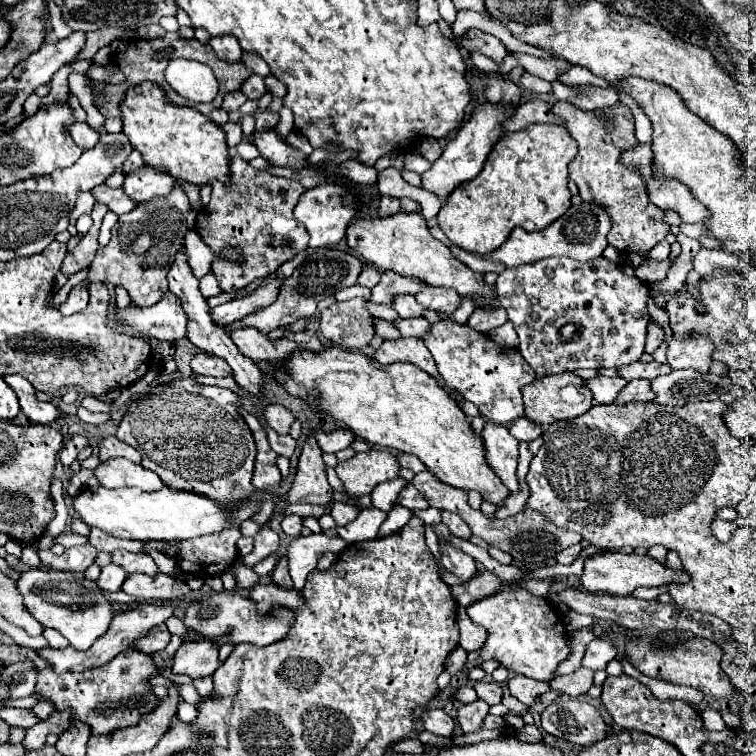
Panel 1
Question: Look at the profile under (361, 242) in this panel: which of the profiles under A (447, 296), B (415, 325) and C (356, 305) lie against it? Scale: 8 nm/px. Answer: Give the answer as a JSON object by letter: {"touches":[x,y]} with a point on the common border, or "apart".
{"A":{"touches":[448,288]},"B":"apart","C":"apart"}

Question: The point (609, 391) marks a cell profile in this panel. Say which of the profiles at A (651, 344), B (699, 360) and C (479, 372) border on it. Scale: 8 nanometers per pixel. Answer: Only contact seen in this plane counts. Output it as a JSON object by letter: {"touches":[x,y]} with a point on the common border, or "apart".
{"A":"apart","B":"apart","C":"apart"}

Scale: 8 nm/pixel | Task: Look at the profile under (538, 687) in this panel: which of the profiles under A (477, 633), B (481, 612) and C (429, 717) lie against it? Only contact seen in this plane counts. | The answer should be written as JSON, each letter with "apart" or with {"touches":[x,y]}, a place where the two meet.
{"A":"apart","B":{"touches":[530,676]},"C":"apart"}

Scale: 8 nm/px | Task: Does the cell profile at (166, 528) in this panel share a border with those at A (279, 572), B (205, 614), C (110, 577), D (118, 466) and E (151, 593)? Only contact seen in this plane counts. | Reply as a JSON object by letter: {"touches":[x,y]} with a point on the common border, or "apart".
{"A":"apart","B":"apart","C":"apart","D":{"touches":[132,486]},"E":"apart"}

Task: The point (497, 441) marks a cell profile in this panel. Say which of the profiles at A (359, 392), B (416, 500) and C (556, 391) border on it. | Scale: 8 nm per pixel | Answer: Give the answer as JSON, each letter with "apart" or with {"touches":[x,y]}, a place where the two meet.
{"A":{"touches":[491,468]},"B":"apart","C":"apart"}

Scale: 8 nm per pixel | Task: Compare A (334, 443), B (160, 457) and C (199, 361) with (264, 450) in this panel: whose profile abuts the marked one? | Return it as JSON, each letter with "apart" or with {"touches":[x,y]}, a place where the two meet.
{"A":"apart","B":{"touches":[255,446]},"C":"apart"}

